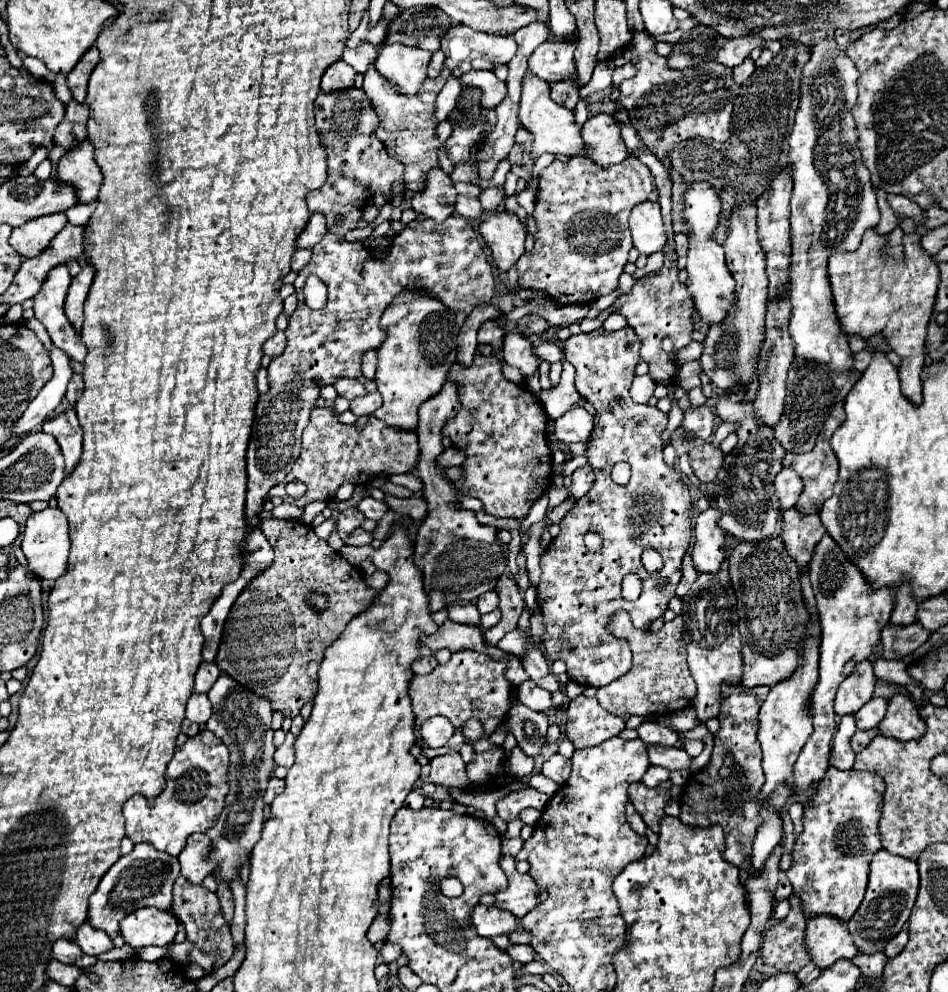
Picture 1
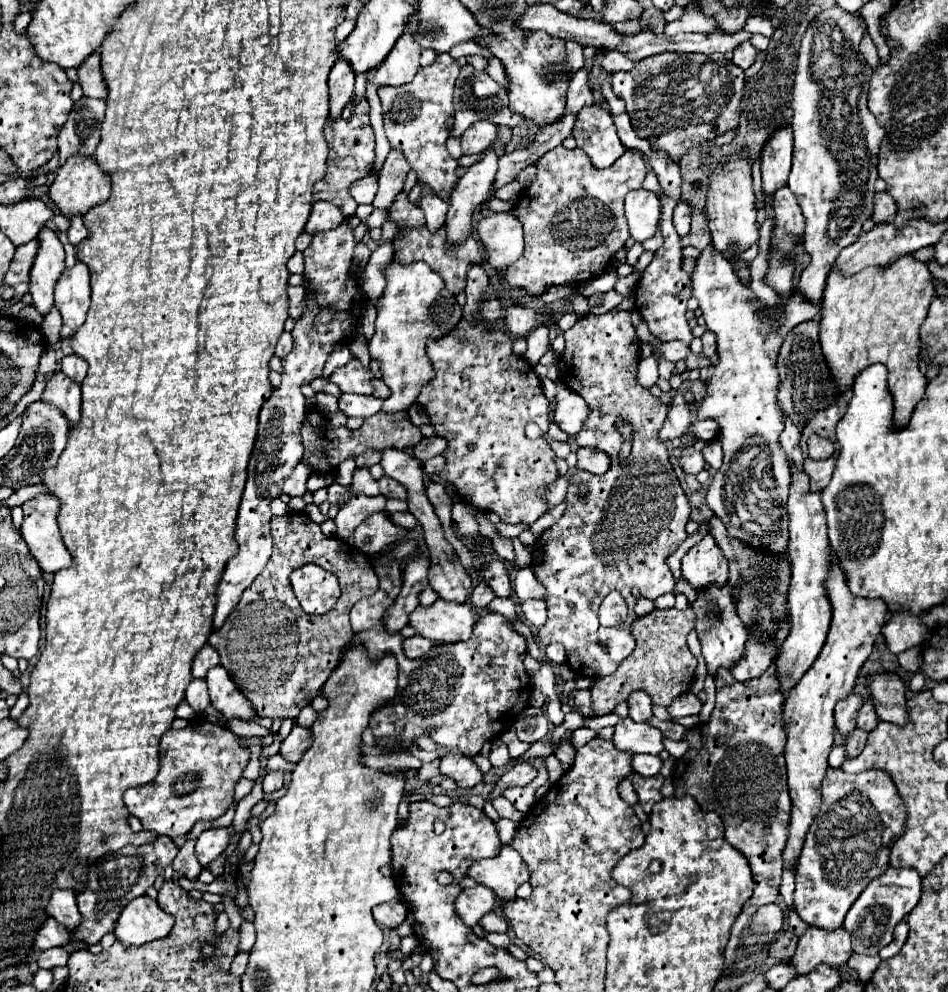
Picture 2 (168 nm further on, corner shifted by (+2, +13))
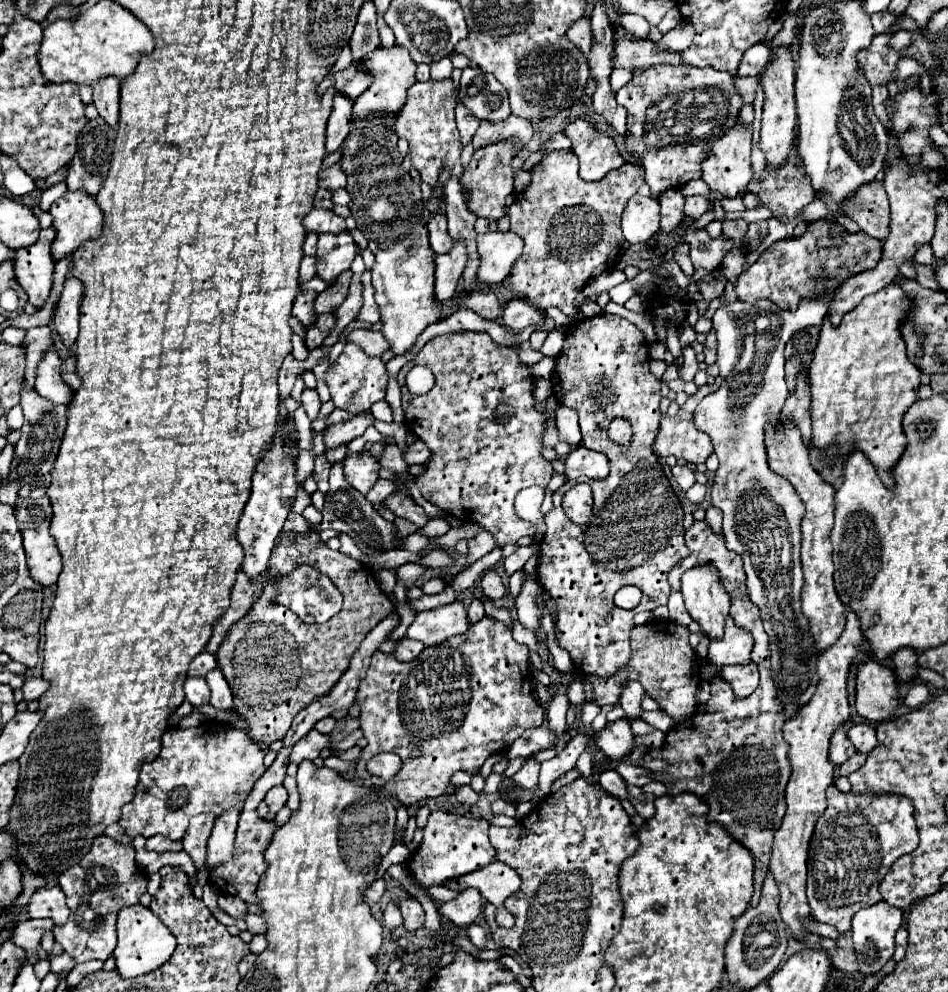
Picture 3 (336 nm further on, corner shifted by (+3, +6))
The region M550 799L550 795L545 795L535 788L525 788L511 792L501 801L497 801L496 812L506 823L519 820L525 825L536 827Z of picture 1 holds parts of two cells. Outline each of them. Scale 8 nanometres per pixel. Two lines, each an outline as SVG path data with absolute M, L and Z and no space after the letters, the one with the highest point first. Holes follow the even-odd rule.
M525 788L520 791L511 792L496 803L498 817L506 823L520 821L520 813L529 807L543 811L550 801L550 795L545 795L535 788Z
M528 808L520 813L520 821L525 825L536 827L539 824L540 819L542 819L543 811Z

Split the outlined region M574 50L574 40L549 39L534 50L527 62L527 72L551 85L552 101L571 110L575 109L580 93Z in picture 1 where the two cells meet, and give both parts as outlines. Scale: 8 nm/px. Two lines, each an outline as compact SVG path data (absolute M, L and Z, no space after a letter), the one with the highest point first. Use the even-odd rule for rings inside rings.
M555 39L544 41L528 58L527 72L546 81L548 85L564 81L580 87L579 72L576 70L575 57L573 57L574 50L576 50L574 40L569 42Z
M560 81L551 85L549 90L550 98L555 103L562 105L564 108L575 109L576 103L578 103L579 87L575 84L565 83Z

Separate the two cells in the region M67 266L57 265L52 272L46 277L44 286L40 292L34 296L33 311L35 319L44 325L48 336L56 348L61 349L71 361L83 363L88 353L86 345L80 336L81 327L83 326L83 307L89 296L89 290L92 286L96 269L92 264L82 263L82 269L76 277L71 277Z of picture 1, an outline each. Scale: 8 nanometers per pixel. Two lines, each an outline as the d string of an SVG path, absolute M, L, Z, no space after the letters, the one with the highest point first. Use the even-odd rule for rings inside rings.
M82 263L80 273L73 277L64 305L64 312L76 331L83 326L83 307L89 296L96 269L92 264Z
M65 264L57 265L56 268L52 269L52 272L46 277L46 281L44 281L44 286L42 286L40 292L33 297L33 311L35 313L35 319L37 319L41 325L44 325L54 346L61 349L71 361L83 363L84 358L86 358L86 354L88 353L87 347L82 341L80 332L74 329L72 323L70 323L64 312L66 294L68 294L73 279L68 271L69 269L67 269Z

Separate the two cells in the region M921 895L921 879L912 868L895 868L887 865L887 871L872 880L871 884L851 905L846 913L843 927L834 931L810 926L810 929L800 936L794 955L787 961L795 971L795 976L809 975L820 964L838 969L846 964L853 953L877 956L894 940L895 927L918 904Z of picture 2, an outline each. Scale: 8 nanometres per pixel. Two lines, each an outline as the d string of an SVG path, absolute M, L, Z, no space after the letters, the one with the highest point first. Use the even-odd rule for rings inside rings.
M887 865L887 871L872 880L871 884L851 905L846 913L843 928L851 934L851 947L853 953L877 956L894 940L895 927L918 904L921 895L921 879L912 868L895 868Z
M810 926L800 936L794 955L787 961L795 976L809 975L820 964L838 969L846 964L853 954L851 934L843 927L834 931Z

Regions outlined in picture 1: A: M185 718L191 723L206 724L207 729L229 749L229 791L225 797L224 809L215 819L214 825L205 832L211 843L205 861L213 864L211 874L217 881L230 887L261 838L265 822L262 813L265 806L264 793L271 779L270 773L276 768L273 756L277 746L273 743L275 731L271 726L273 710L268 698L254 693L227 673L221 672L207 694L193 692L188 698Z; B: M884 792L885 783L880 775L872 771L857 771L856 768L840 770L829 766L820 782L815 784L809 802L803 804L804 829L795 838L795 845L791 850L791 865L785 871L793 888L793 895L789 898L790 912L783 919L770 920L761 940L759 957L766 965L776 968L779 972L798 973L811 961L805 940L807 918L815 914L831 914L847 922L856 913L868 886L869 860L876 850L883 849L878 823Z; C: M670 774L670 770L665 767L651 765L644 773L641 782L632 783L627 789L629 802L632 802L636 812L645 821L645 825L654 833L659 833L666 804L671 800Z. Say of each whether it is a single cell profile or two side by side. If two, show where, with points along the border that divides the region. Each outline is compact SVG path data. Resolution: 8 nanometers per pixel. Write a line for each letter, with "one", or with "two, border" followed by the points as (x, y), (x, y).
A: two, border (207, 694), (206, 696), (212, 711), (206, 723)
B: two, border (793, 894), (801, 900), (806, 918)
C: two, border (668, 780), (655, 786), (648, 786), (640, 782)

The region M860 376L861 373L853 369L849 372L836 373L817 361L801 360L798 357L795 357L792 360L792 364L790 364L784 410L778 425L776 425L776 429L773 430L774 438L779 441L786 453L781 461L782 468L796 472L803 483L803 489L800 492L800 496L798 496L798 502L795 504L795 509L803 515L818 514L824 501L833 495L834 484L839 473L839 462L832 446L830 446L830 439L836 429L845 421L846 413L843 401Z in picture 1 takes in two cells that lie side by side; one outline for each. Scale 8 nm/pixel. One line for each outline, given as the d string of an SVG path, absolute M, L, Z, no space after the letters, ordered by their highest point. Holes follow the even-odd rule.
M798 357L792 360L787 376L784 410L776 429L773 429L774 438L782 445L785 453L802 454L813 448L833 405L846 399L860 376L861 373L853 369L849 372L836 373L817 361L801 360Z
M837 402L837 405L833 405L827 421L824 422L824 426L820 430L813 448L802 454L786 453L781 461L782 468L796 472L803 483L803 489L800 492L800 496L798 496L798 502L795 504L795 509L803 515L818 514L824 501L833 495L834 484L839 473L839 462L837 461L836 454L833 452L832 446L830 446L830 439L836 429L844 423L845 418L846 413L843 402Z

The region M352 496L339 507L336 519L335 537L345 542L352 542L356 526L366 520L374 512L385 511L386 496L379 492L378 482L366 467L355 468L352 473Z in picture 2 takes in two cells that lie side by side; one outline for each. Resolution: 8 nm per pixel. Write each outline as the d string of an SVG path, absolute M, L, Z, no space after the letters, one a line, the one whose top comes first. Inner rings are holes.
M366 467L355 468L352 473L352 494L365 495L365 496L378 496L379 485L378 482L372 477L372 473Z
M352 494L350 499L339 507L338 515L333 519L337 526L335 537L348 543L352 542L356 526L374 512L385 511L386 503L386 496L382 494L371 497Z

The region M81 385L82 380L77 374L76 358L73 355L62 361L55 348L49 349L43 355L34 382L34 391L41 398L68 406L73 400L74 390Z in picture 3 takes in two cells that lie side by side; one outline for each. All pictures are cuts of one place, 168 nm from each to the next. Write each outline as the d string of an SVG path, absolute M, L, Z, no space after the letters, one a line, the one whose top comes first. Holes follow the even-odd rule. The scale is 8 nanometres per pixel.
M49 349L43 355L42 361L36 370L34 391L37 391L38 395L41 395L41 398L68 406L73 400L74 389L69 387L61 378L61 364L62 360L59 358L56 349Z
M71 355L68 359L62 361L61 368L61 378L65 383L72 387L72 389L79 389L82 385L81 377L76 371L76 358Z

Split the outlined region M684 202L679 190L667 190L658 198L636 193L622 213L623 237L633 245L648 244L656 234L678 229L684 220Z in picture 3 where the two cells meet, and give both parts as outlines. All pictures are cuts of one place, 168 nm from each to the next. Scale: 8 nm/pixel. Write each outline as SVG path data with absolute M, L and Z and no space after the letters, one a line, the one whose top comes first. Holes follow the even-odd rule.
M667 190L658 197L660 206L659 233L668 233L680 227L684 220L683 204L685 197L679 190Z
M636 193L627 201L621 217L621 229L626 241L633 245L648 244L660 228L658 198Z

